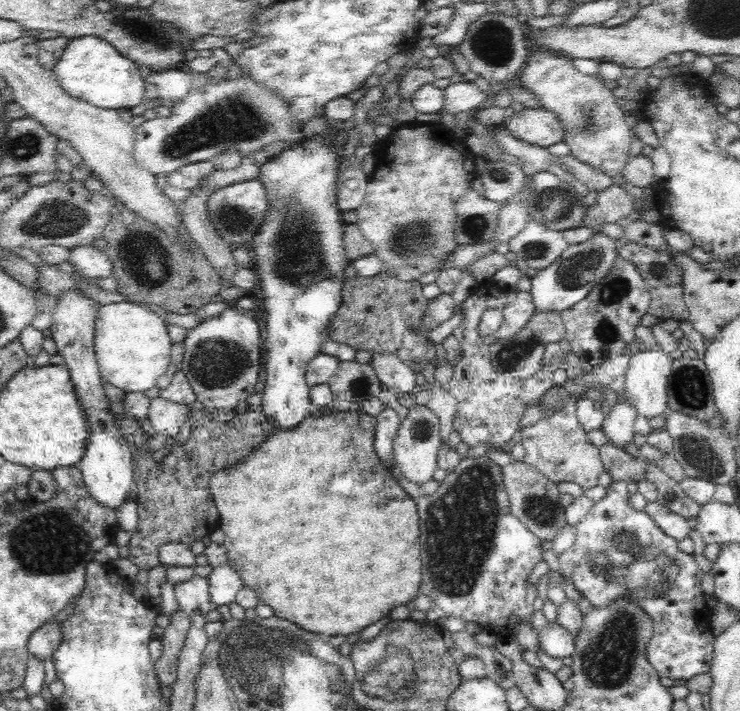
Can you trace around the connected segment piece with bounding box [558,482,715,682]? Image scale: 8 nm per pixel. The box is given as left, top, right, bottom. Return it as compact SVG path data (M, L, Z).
M612 482L607 487L606 496L578 522L578 536L570 550L558 556L562 575L571 578L585 600L593 608L609 607L618 597L636 601L640 609L652 619L653 632L645 649L645 656L656 668L658 675L674 681L686 680L711 672L711 660L715 636L708 622L712 616L711 608L706 604L706 594L702 591L700 580L703 572L698 568L692 554L680 551L678 539L672 538L646 514L644 510L634 510L628 502L627 482Z

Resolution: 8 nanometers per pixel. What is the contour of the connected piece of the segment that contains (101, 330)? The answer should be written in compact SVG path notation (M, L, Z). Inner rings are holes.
M125 300L100 307L96 319L95 351L103 382L126 392L144 392L156 386L156 380L170 365L172 345L165 320L144 305Z

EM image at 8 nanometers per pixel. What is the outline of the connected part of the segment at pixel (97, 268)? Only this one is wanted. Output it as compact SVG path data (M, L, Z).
M92 245L79 246L71 250L69 262L84 278L106 278L113 276L112 262L103 251Z

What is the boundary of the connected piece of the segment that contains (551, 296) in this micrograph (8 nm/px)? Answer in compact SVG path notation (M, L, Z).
M599 232L582 244L569 245L567 250L551 266L540 270L533 276L530 294L537 312L558 312L572 308L588 296L592 290L609 274L619 258L617 240Z

